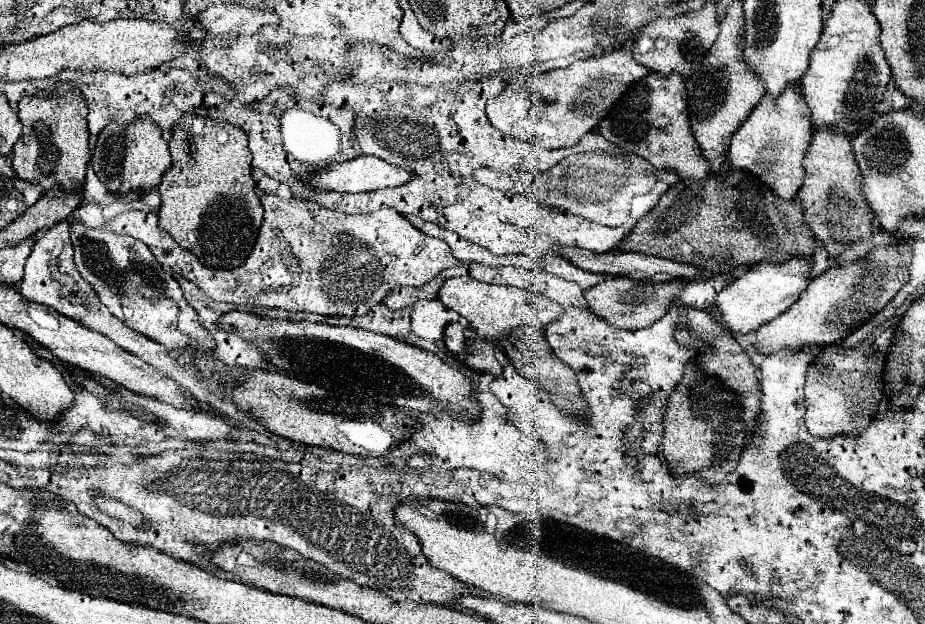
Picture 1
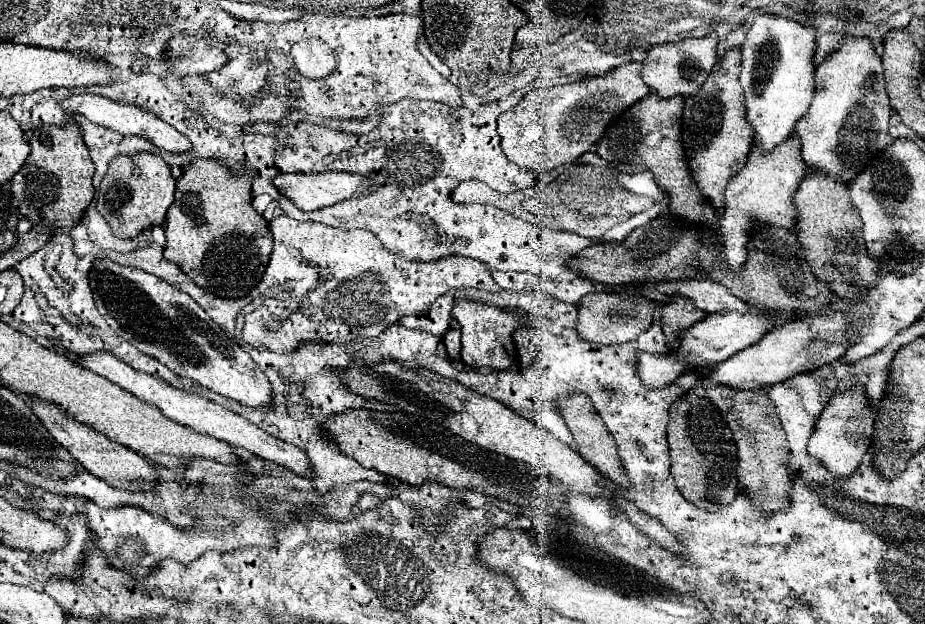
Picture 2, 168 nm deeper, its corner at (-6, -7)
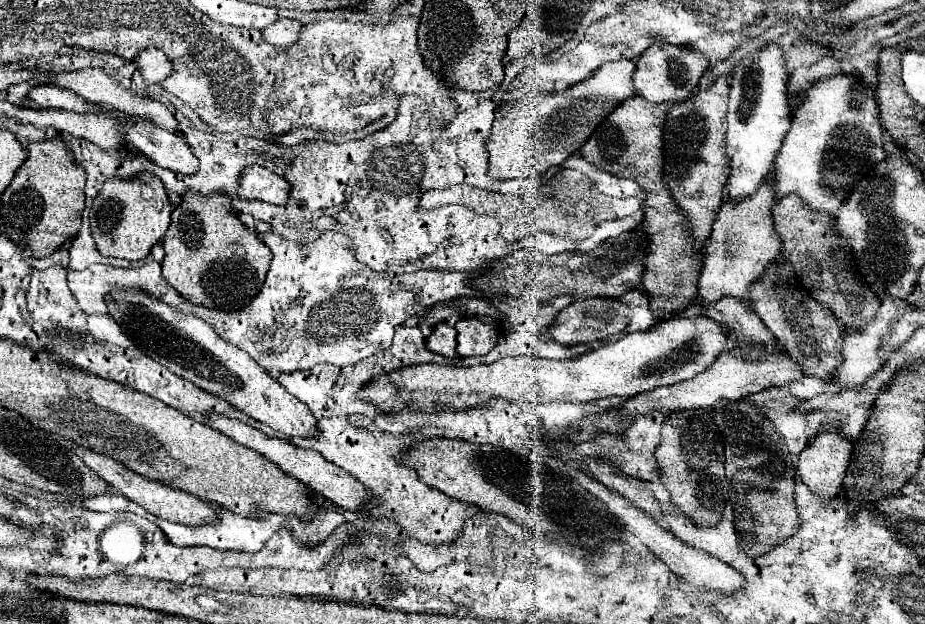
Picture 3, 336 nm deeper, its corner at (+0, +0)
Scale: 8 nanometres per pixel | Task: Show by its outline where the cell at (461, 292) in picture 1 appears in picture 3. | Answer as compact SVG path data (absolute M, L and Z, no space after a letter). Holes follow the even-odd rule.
M465 317L457 321L457 355L487 355L499 341L499 325L491 319Z

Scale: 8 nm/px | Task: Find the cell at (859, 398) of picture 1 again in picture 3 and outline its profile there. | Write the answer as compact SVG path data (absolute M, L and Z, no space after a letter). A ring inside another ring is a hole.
M821 431L815 441L811 441L799 455L799 477L801 481L809 487L811 493L819 495L823 501L829 501L833 497L839 495L841 491L841 483L843 483L843 477L845 477L845 471L847 471L847 465L851 461L851 449L853 445L839 437L839 433L833 433L833 431Z

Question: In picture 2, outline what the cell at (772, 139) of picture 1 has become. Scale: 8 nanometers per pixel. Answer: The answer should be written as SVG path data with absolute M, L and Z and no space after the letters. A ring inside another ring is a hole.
M791 134L773 150L751 148L745 166L727 182L725 210L719 226L721 238L725 238L725 256L747 256L747 238L753 222L765 222L773 226L793 228L797 220L797 206L793 196L805 178L805 162L801 158L801 142L797 134Z

